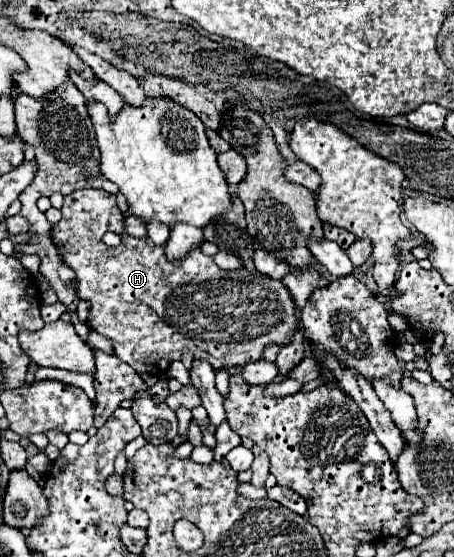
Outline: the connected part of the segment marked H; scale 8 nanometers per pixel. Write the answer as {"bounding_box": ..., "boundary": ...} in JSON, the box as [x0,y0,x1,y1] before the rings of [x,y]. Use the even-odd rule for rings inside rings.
{"bounding_box":[51,189,299,375],"boundary":[[[79,189],[69,193],[61,211],[61,221],[51,227],[51,239],[61,259],[77,273],[73,283],[77,297],[91,305],[87,325],[111,339],[113,353],[139,375],[165,373],[183,353],[191,353],[197,361],[211,363],[215,371],[235,365],[245,367],[257,361],[269,343],[283,345],[299,325],[297,307],[291,303],[291,295],[281,281],[273,281],[261,273],[251,275],[245,269],[223,271],[213,263],[213,257],[203,255],[199,247],[191,249],[181,263],[169,263],[163,247],[155,247],[147,237],[135,239],[123,231],[125,217],[117,207],[115,195],[103,189]],[[107,231],[121,235],[123,241],[117,247],[107,247],[101,241]]]}

